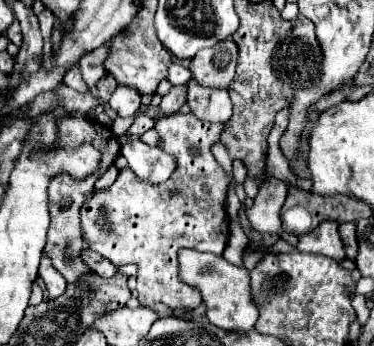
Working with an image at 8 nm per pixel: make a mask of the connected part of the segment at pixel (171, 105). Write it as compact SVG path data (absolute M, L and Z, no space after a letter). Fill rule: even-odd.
M182 84L182 86L172 86L172 90L162 98L160 110L162 110L164 114L172 114L172 112L178 112L184 102L186 102L186 84Z

